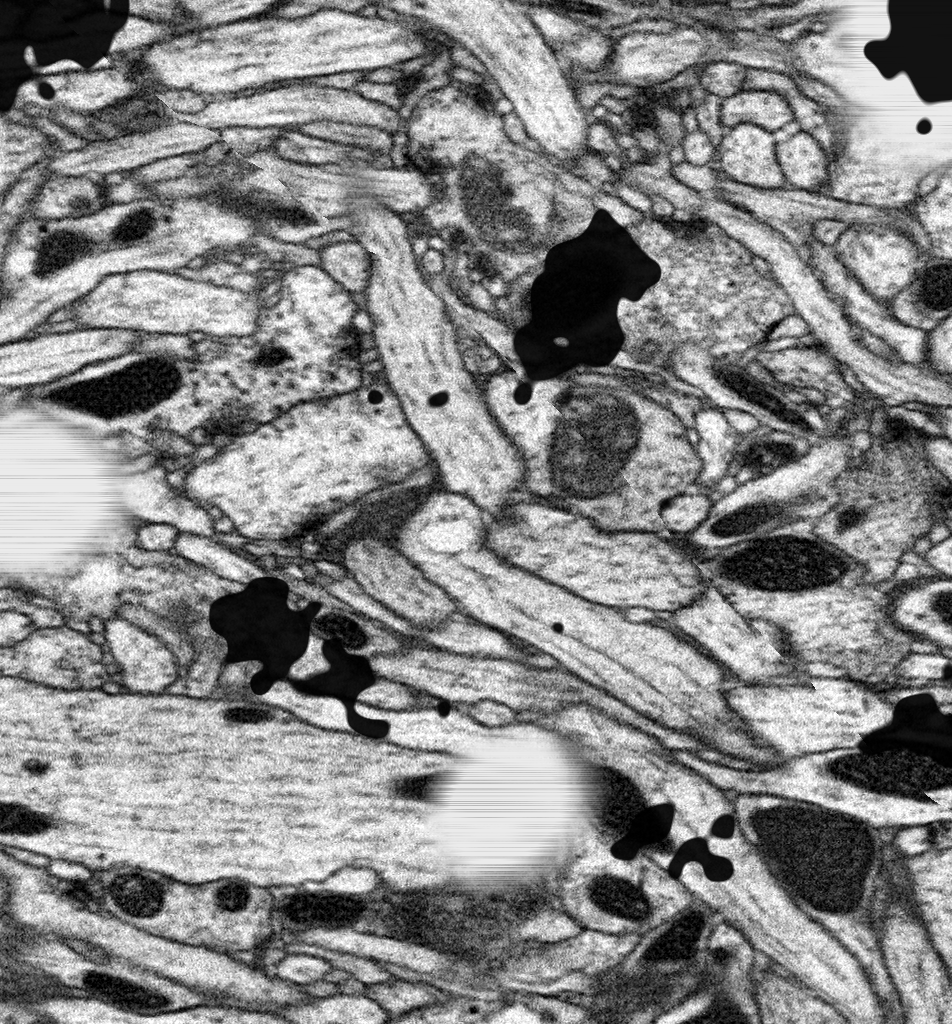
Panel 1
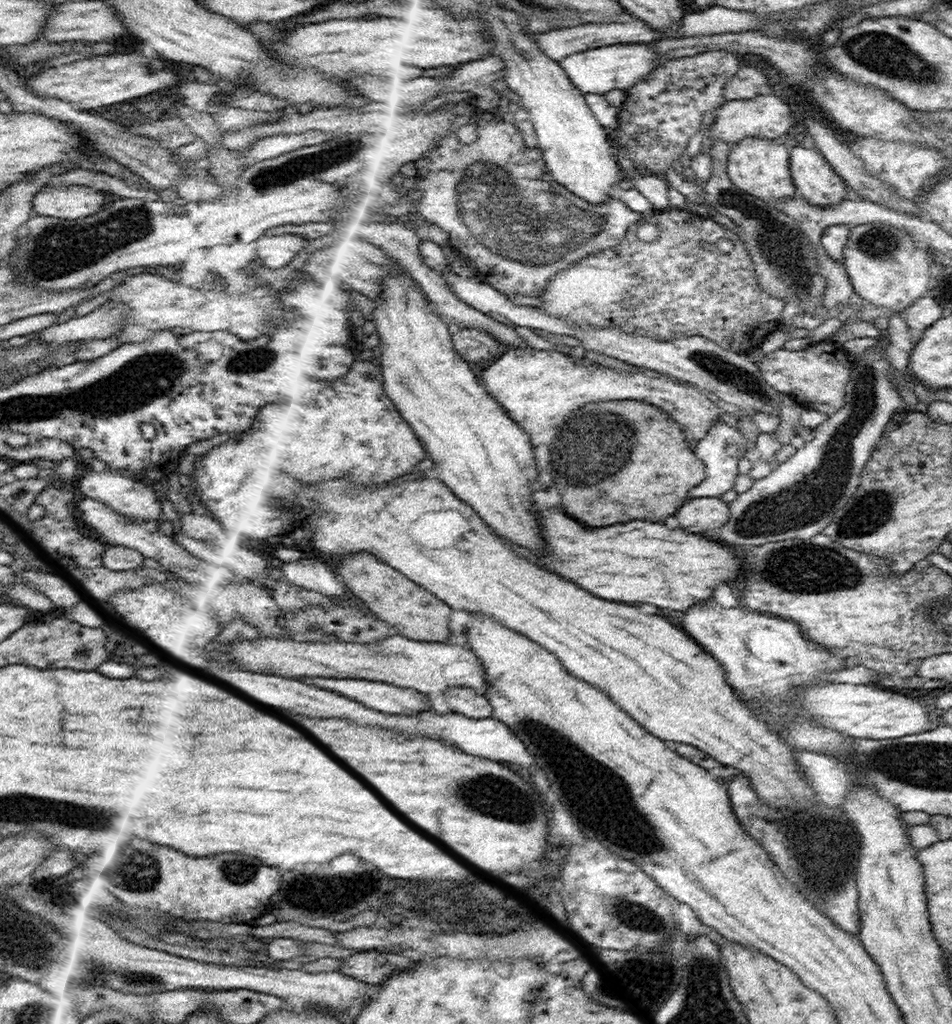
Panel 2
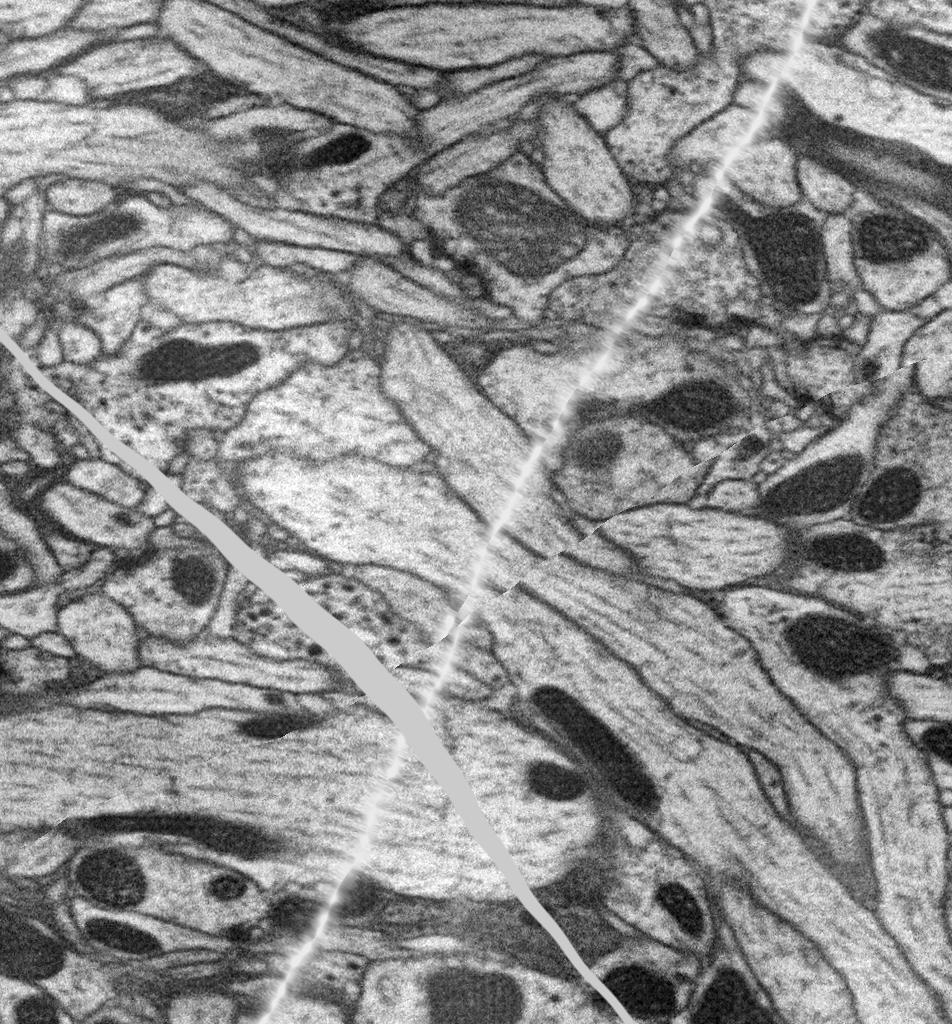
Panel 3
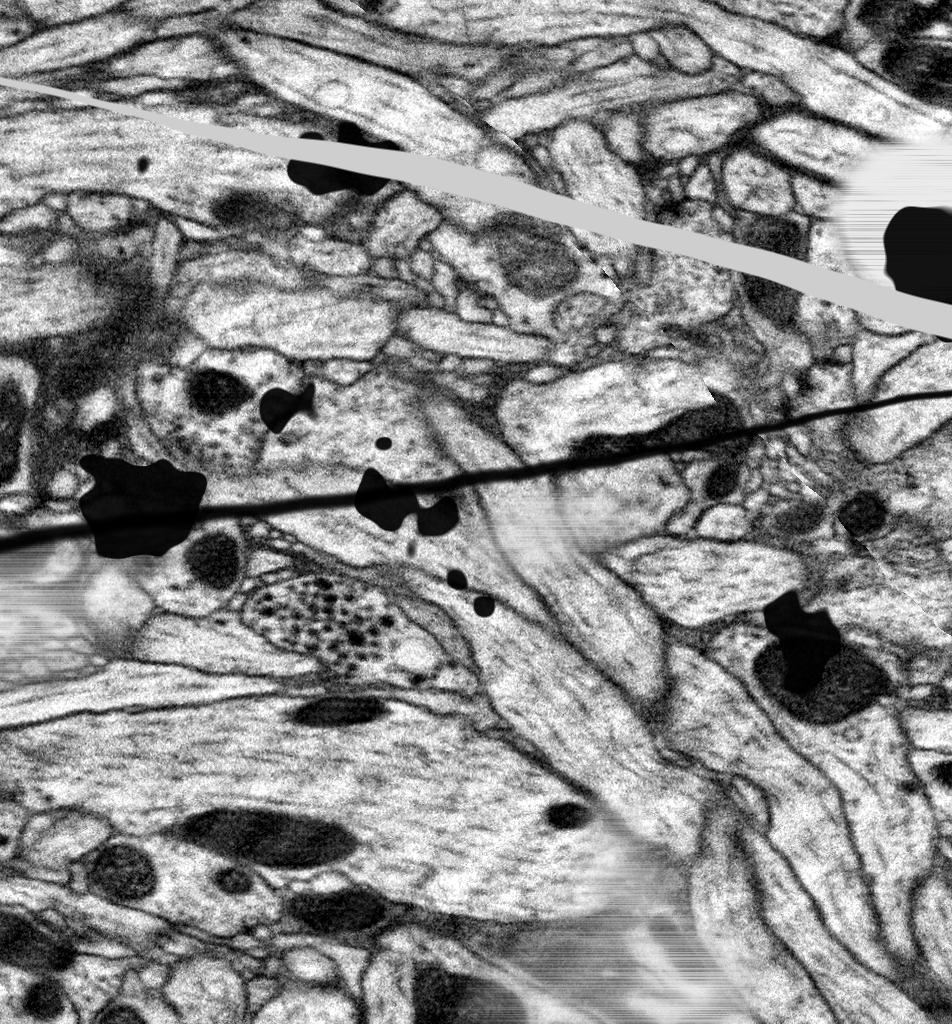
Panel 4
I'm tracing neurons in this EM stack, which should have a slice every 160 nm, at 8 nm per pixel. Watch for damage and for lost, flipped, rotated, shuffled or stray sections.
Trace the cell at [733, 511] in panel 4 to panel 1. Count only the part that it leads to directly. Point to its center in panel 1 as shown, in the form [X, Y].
[686, 513]

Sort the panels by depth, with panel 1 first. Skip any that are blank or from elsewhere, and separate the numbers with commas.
1, 2, 3, 4

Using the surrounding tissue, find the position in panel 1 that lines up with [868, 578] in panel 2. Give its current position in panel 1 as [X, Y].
[863, 574]

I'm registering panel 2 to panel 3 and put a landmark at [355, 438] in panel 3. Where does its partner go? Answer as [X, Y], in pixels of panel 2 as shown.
[359, 432]

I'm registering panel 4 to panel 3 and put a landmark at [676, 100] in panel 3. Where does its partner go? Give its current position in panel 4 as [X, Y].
[674, 84]

